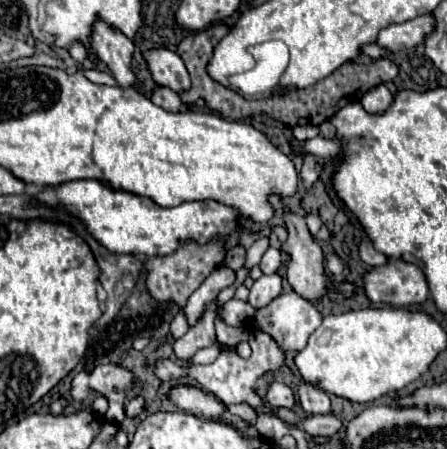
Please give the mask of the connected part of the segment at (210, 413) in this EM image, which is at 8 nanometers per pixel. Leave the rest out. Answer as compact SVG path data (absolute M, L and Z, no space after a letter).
M192 385L172 387L170 397L180 409L190 411L196 417L202 417L202 419L218 419L222 415L224 407L226 407L216 395L204 393L196 387L192 387Z

